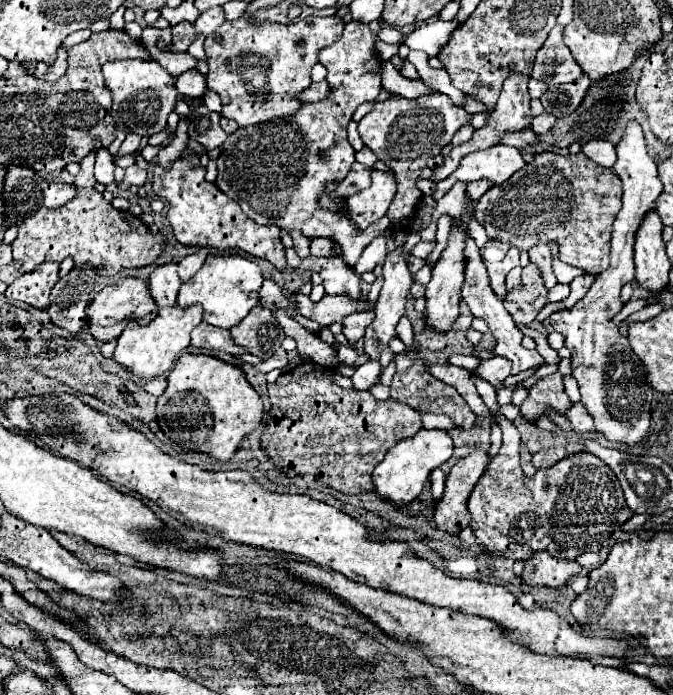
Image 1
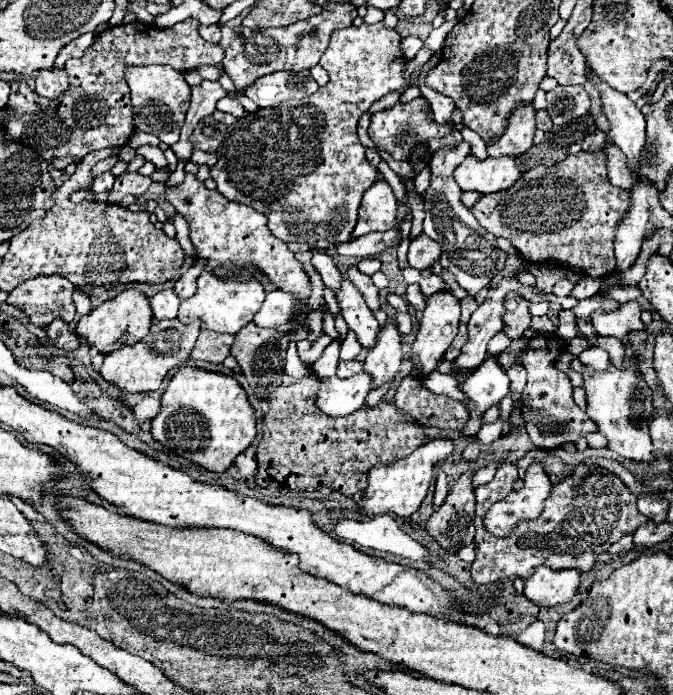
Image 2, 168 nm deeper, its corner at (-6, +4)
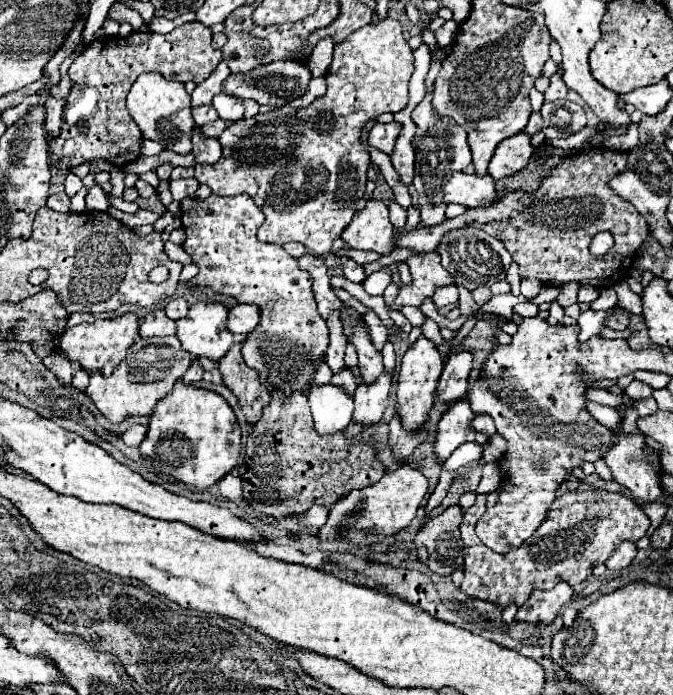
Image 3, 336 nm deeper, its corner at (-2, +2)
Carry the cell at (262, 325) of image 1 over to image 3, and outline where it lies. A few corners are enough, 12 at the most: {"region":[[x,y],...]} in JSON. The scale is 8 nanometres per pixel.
{"region":[[236,343],[218,363],[248,423],[262,417],[270,393]]}

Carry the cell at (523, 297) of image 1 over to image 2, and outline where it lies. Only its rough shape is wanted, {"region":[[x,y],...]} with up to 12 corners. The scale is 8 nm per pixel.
{"region":[[512,291],[506,299],[506,335],[522,337],[530,327],[532,301]]}

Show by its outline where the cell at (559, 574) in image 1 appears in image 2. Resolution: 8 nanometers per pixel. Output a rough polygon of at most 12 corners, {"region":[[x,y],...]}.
{"region":[[538,567],[524,595],[540,605],[574,597],[582,573]]}

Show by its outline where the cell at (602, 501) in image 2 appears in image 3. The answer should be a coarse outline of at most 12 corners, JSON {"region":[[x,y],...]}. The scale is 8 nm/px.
{"region":[[568,491],[520,549],[494,555],[460,523],[460,591],[500,609],[582,583],[648,515],[626,495]]}

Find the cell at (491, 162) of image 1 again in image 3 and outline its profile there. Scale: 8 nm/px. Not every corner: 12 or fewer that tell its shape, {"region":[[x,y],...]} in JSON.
{"region":[[454,173],[444,203],[466,209],[494,203],[492,177]]}

